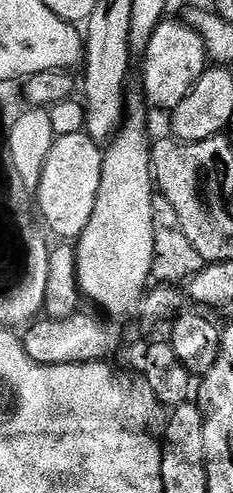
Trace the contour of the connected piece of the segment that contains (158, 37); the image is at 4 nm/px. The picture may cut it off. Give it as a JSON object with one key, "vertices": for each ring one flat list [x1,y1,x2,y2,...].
{"vertices":[[166,18,160,23,154,30,154,36,150,38,150,46,142,57,144,63,142,95,153,109,161,108,164,114,173,112,178,102,182,102,182,98,190,94,190,90,199,82,201,74,209,63,200,35,187,24,179,19,176,20]]}

